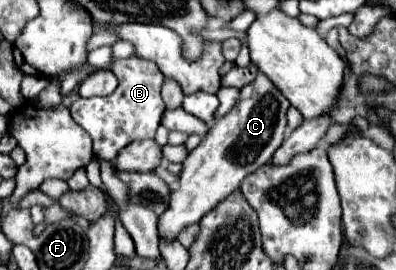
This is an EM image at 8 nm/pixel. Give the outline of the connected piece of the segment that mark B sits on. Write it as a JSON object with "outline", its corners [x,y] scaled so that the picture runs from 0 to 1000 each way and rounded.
{"outline":[[[323,211],[293,219],[298,263],[298,330],[273,359],[227,359],[192,367],[177,396],[192,456],[232,507],[237,567],[258,589],[293,589],[308,544],[328,537],[343,515],[389,507],[394,470],[404,463],[414,419],[414,374],[404,359],[404,322],[414,278],[389,248],[389,233],[369,233],[369,219]]]}

